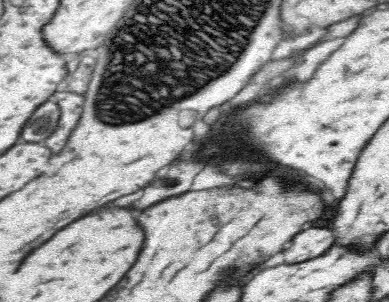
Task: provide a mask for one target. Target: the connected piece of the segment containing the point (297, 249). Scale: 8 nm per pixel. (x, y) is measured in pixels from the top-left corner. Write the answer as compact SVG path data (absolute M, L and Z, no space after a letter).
M308 228L296 234L292 244L284 250L286 264L298 264L300 260L310 260L324 254L334 244L332 232L326 228Z

